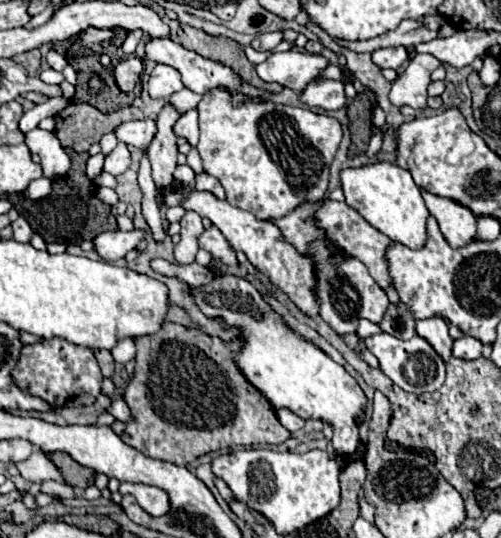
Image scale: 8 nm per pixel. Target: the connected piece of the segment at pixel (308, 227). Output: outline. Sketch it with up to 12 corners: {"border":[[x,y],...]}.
{"border":[[305,200],[269,220],[313,260],[319,314],[337,334],[379,324],[387,294],[355,256],[331,246]]}

